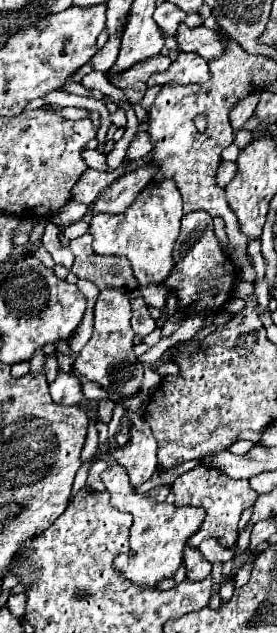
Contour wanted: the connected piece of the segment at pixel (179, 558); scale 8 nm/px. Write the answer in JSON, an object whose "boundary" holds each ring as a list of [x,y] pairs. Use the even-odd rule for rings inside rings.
{"boundary":[[[111,463],[103,473],[101,481],[111,493],[111,501],[117,509],[129,511],[133,515],[133,527],[129,533],[129,551],[121,553],[115,559],[115,567],[137,585],[155,587],[163,577],[173,577],[177,567],[183,563],[183,547],[187,539],[201,527],[205,511],[201,507],[177,507],[169,503],[157,503],[147,493],[135,493],[135,487],[129,483],[125,467]]]}

